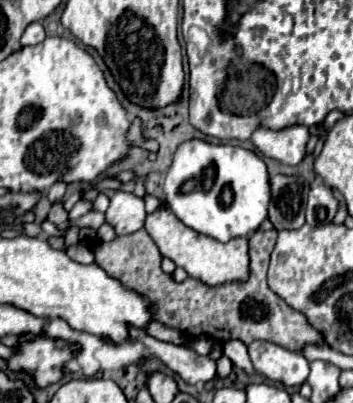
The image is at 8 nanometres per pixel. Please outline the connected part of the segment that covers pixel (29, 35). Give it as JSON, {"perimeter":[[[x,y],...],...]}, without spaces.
{"perimeter":[[[34,22],[26,28],[24,36],[22,36],[22,46],[30,46],[30,44],[40,44],[46,38],[44,34],[44,26],[40,22]]]}

